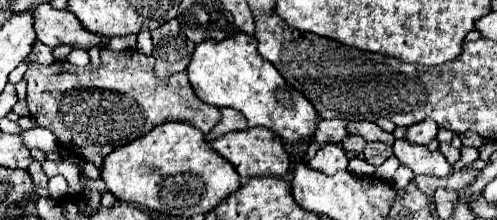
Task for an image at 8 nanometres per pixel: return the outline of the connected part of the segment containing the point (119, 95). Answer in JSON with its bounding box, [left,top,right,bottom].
[25,49,219,167]

